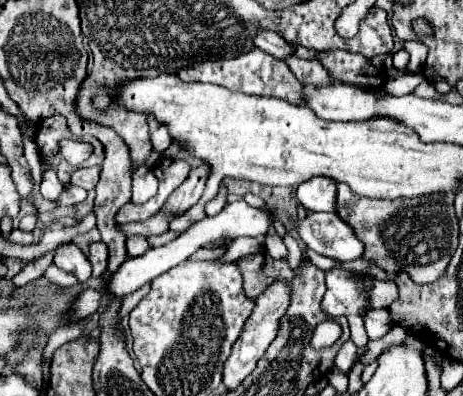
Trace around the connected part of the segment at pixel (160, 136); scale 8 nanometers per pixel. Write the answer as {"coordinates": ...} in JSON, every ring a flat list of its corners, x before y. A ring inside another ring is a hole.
{"coordinates":[[159,127,155,133,151,133,151,143,155,151,165,151,171,145,171,137,167,135,167,129]]}

